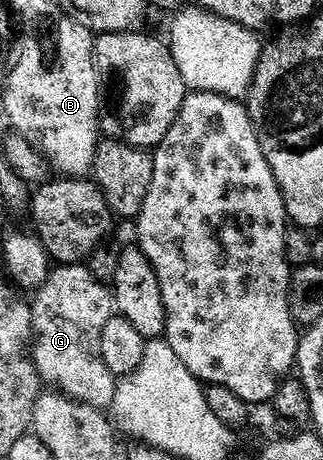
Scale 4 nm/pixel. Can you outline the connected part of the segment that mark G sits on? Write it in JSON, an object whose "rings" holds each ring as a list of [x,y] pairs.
{"rings":[[[59,264],[48,273],[47,278],[39,289],[34,291],[30,299],[31,333],[33,341],[29,347],[31,360],[35,364],[35,371],[44,383],[55,382],[54,389],[58,393],[66,394],[77,402],[95,400],[102,388],[103,382],[110,383],[113,376],[109,368],[99,358],[99,337],[101,328],[105,328],[105,320],[113,317],[113,294],[107,290],[102,281],[90,274],[83,264]]]}

